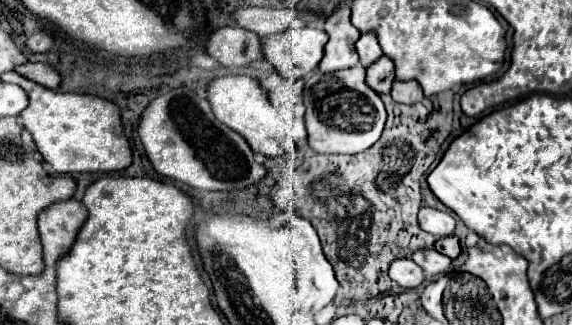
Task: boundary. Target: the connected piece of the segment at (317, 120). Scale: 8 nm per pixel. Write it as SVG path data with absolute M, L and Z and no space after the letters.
M356 65L336 73L312 73L304 85L308 143L316 153L362 153L370 149L382 135L386 123L386 107L378 93L366 81L366 69Z

